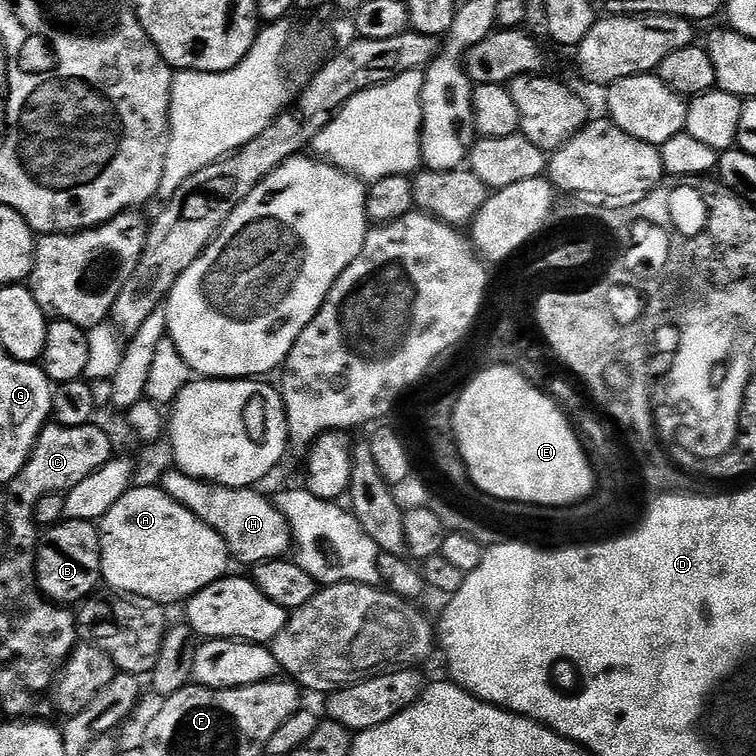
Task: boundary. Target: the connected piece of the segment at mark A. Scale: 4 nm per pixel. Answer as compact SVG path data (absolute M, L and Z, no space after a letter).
M133 486L128 492L122 494L113 506L110 507L109 512L98 521L100 530L100 575L103 583L109 584L113 588L113 593L123 594L128 598L139 598L144 602L151 602L161 606L169 606L168 604L176 604L179 602L186 602L195 592L201 592L206 586L210 586L215 580L224 579L226 573L229 571L228 560L230 561L230 553L226 542L215 532L210 526L206 526L206 522L202 522L190 510L186 510L186 506L182 506L178 502L174 502L174 498L170 498L164 493L163 487L156 486L156 488L139 488Z

